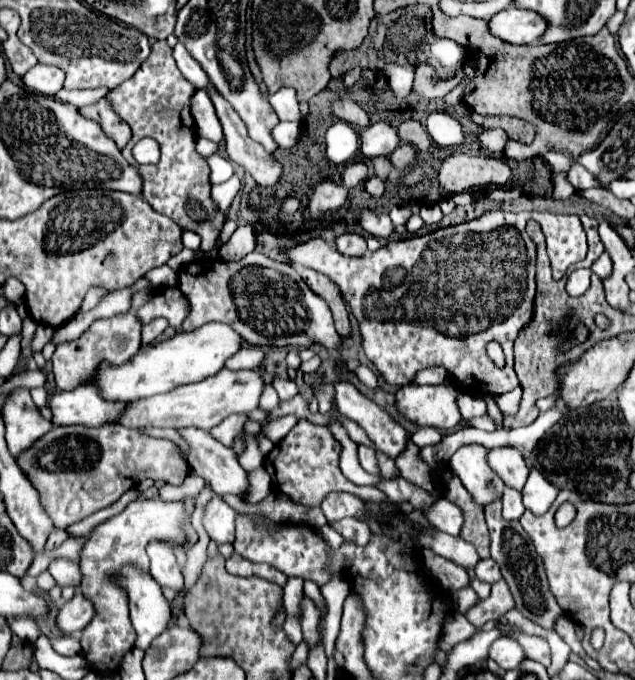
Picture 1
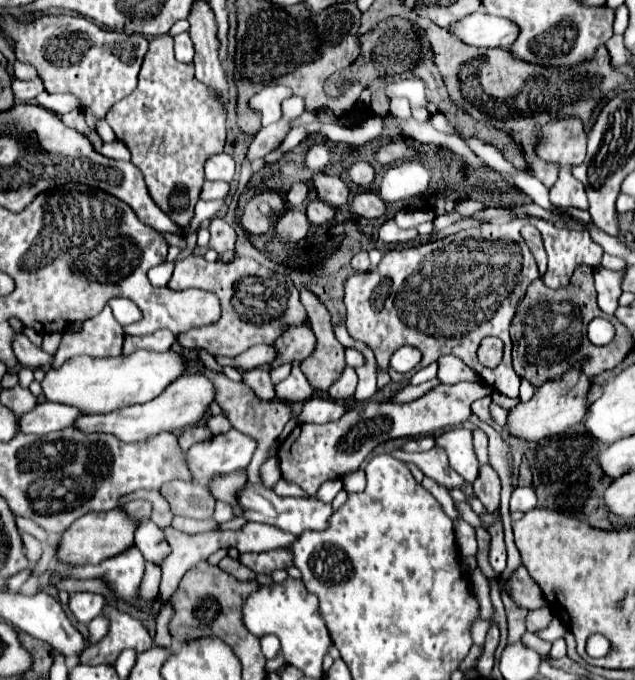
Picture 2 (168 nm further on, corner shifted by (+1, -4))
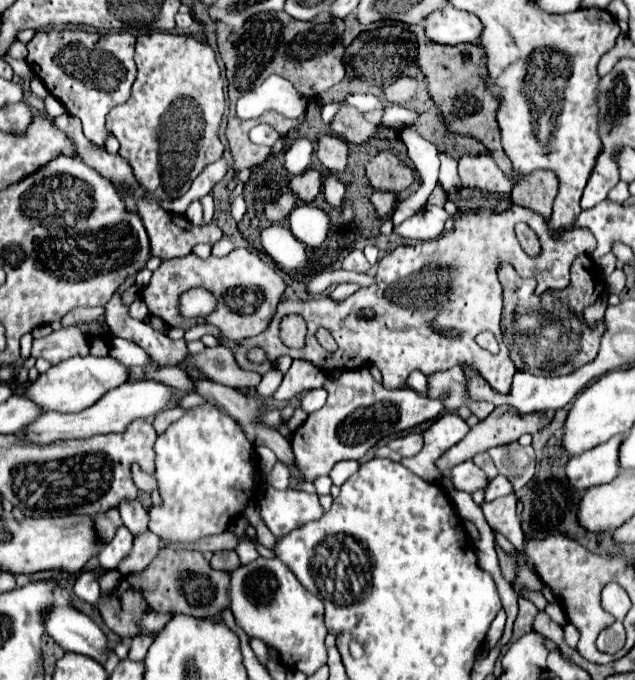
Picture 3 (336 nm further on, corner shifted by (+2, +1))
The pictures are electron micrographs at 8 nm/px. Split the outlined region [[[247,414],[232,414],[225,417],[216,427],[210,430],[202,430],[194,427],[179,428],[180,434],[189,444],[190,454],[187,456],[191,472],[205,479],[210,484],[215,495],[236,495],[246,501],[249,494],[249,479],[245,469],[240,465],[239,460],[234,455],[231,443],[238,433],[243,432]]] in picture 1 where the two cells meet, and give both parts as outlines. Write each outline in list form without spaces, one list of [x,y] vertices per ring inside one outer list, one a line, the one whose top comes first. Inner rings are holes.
[[[232,414],[225,417],[216,427],[212,427],[209,433],[222,445],[231,447],[231,443],[238,433],[243,432],[245,421],[247,421],[247,414]]]
[[[179,428],[180,434],[189,444],[190,454],[187,456],[191,472],[205,479],[207,484],[210,484],[215,495],[236,495],[240,499],[246,501],[249,494],[249,479],[245,469],[240,465],[239,460],[234,455],[234,450],[231,447],[226,447],[212,437],[209,430],[190,428]]]

